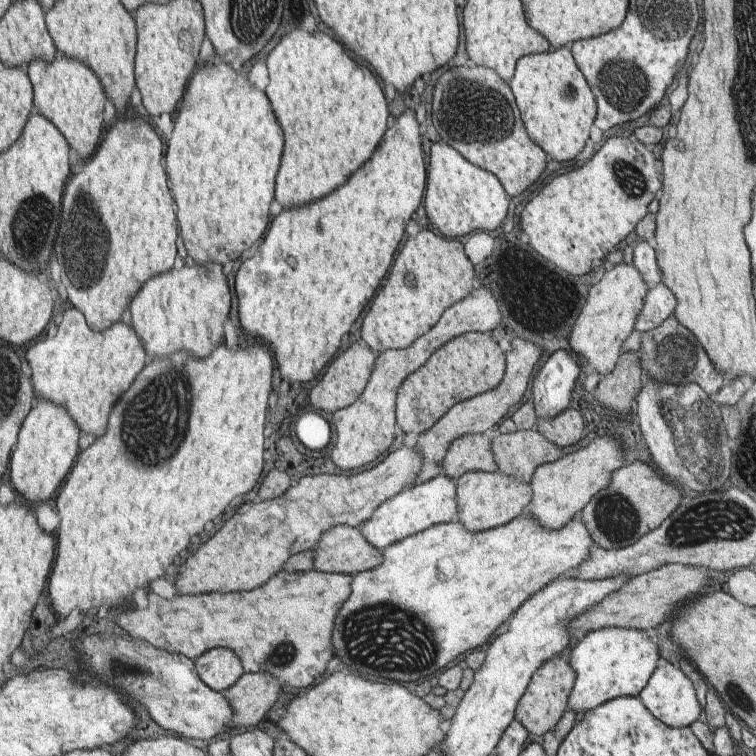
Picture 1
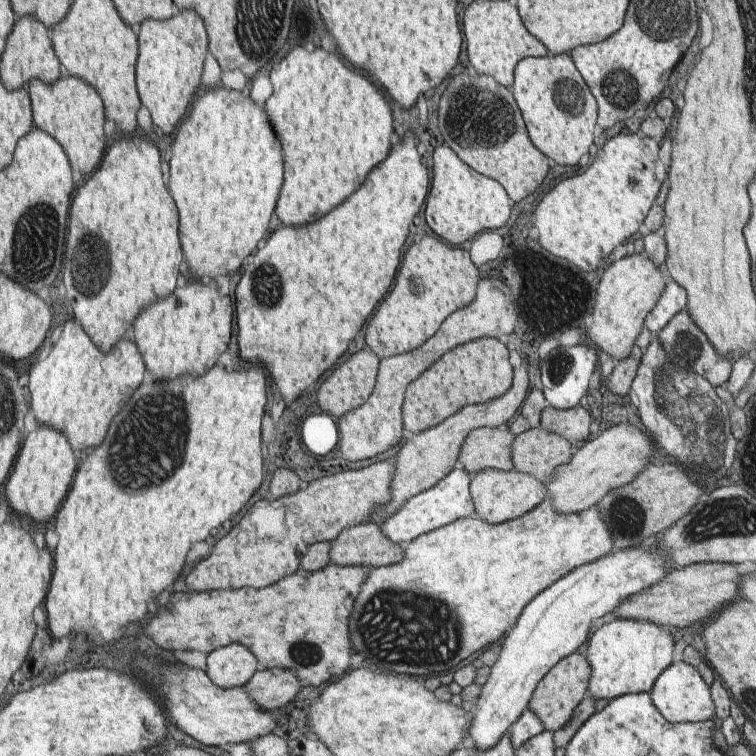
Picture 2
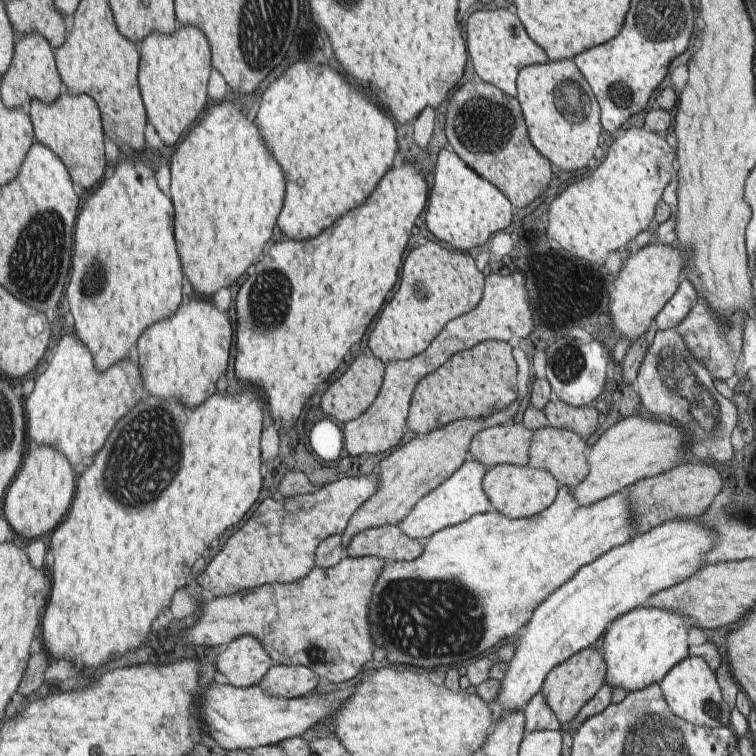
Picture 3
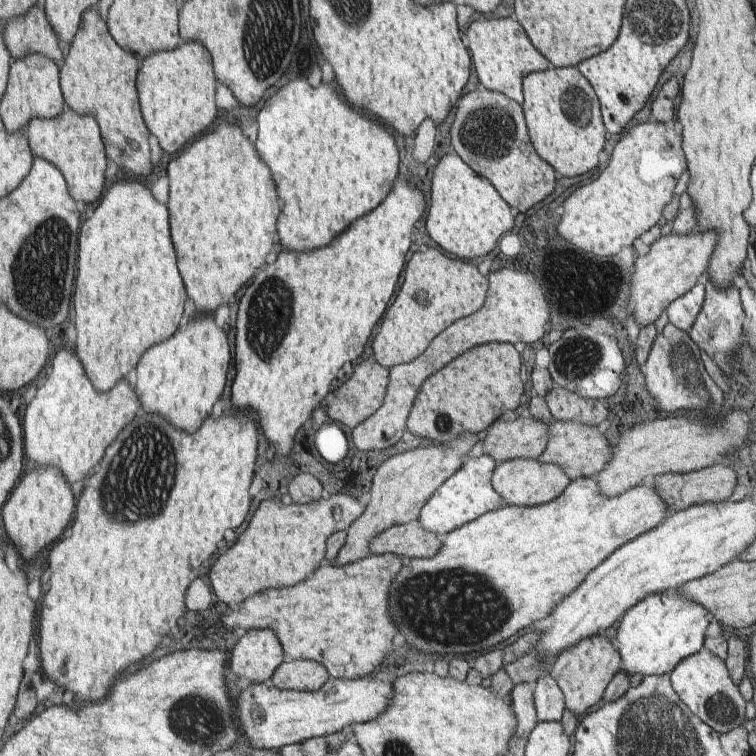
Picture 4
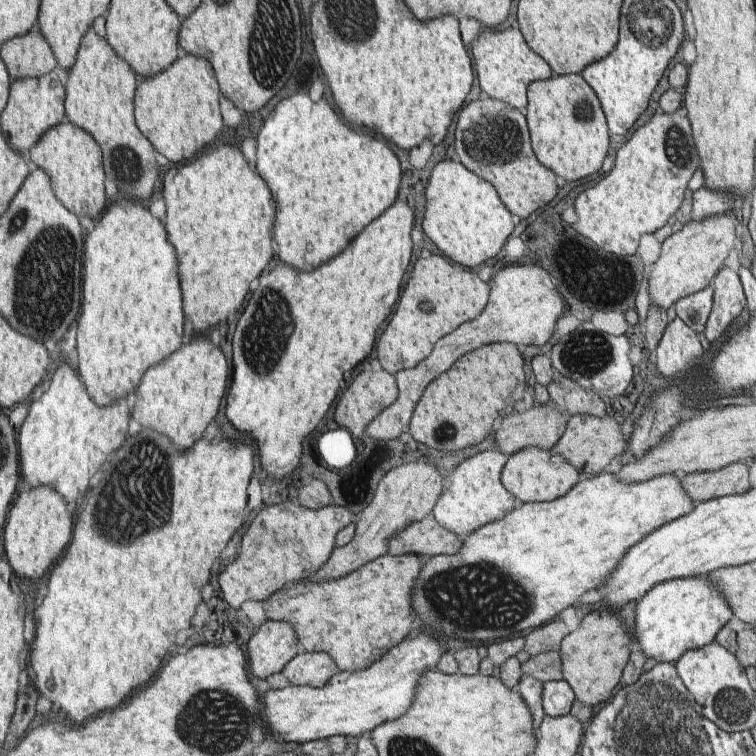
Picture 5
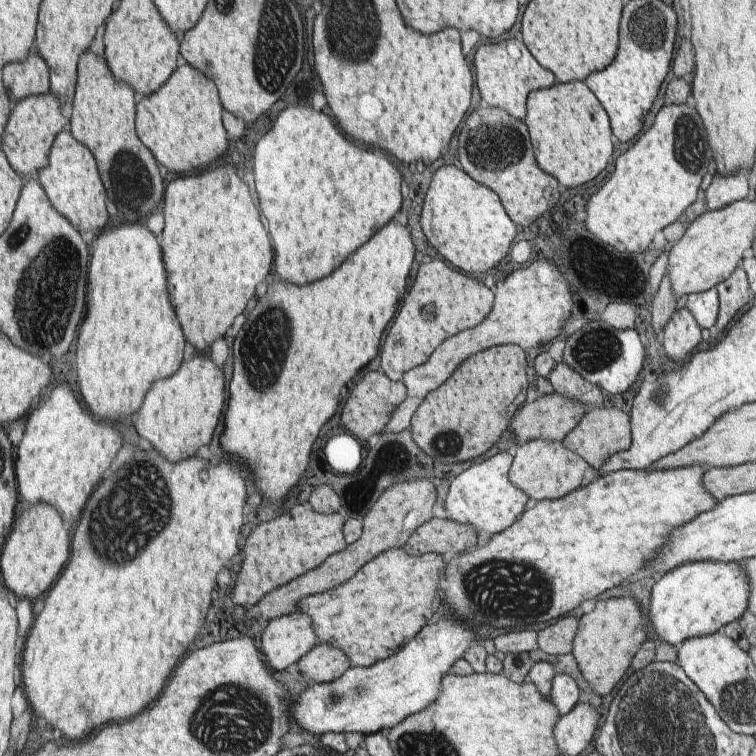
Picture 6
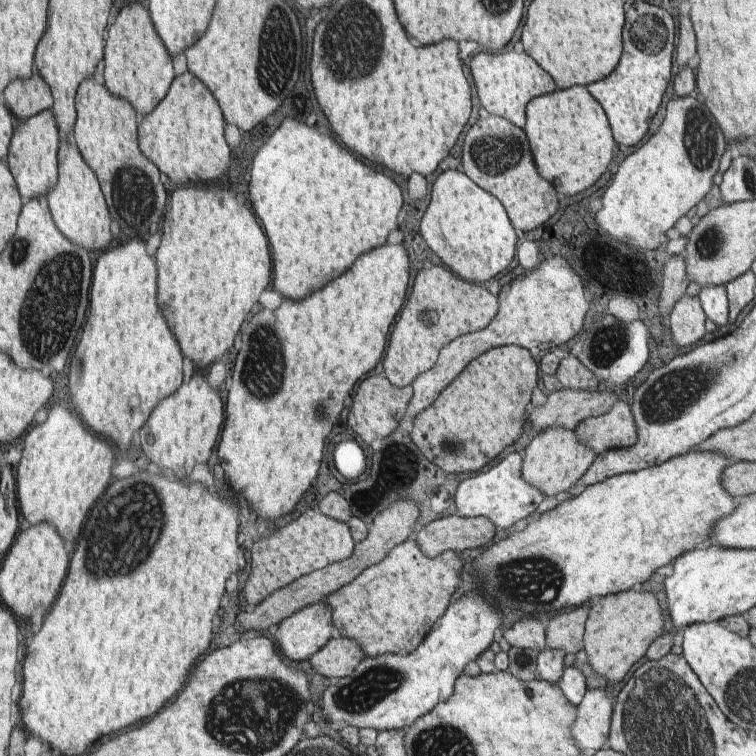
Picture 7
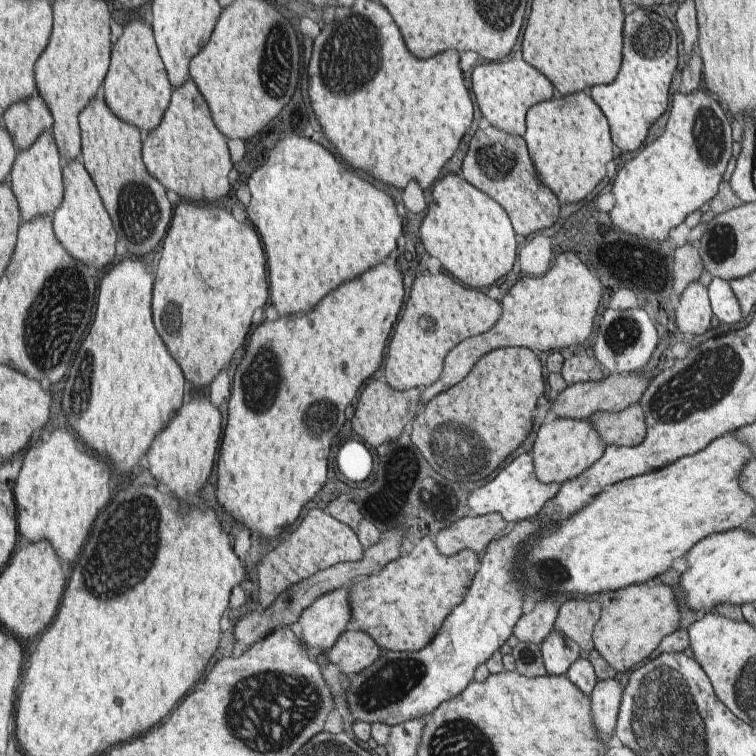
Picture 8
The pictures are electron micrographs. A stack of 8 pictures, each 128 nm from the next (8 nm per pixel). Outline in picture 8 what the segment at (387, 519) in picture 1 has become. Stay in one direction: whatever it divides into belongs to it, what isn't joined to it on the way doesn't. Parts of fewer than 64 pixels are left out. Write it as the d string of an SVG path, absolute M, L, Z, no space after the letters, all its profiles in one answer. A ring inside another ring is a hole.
M529 452L516 456L486 486L472 490L468 494L468 506L470 506L471 515L474 517L496 513L504 515L507 522L518 523L537 517L545 508L545 504L548 501L552 501L558 492L560 492L560 486L557 483L544 483L538 479L535 470L535 460Z

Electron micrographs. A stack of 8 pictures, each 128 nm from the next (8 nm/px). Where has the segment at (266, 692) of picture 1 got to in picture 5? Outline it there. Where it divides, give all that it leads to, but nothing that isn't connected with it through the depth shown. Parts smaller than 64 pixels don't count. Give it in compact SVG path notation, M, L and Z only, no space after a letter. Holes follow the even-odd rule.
M299 652L285 669L281 670L290 684L314 688L324 686L339 671L333 656L325 652Z

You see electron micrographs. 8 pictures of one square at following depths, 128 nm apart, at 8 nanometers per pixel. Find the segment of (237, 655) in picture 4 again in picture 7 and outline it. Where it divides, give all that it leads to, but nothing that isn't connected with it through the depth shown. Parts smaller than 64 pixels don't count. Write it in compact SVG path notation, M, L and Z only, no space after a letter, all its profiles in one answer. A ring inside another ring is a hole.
M321 601L285 617L278 625L275 641L286 658L300 662L312 657L336 635L332 608L327 601Z

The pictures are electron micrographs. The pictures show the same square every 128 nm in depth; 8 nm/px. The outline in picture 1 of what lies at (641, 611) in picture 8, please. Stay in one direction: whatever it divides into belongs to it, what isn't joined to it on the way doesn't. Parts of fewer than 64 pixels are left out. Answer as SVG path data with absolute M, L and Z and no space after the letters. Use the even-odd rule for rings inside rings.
M562 657L551 658L530 681L529 689L526 690L525 696L517 708L515 720L522 722L526 730L533 736L544 736L550 732L558 720L564 716L564 712L569 709L569 698L573 692L574 685L577 682L578 674L570 662L566 662Z

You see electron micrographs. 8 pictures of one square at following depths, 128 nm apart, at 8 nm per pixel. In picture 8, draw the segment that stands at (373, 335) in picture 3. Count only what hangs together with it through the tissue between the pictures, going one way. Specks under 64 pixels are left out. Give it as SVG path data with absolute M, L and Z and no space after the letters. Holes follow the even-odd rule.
M441 271L440 274L424 272L422 276L418 276L413 281L402 318L398 320L397 329L390 338L386 362L384 362L384 376L387 383L397 391L432 386L434 382L438 382L438 378L444 372L445 358L450 350L467 338L488 332L500 318L500 304L492 300L490 296L482 294L480 290L466 288L466 286L454 282L454 278L448 276L448 273L444 271Z

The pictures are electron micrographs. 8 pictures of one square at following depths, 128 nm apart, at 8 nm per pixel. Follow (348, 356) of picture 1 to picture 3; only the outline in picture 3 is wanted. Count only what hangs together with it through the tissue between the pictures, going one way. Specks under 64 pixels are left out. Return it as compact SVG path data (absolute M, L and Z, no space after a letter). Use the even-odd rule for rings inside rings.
M367 353L360 354L350 368L340 376L338 380L331 384L325 394L321 397L322 414L334 416L338 422L347 422L360 418L377 400L378 393L381 392L381 386L384 384L385 363L374 355Z

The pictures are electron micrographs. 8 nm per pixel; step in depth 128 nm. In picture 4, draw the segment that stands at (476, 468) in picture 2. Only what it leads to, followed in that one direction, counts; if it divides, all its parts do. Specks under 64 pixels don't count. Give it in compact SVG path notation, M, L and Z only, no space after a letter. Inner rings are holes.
M530 415L516 420L498 419L481 437L483 452L496 459L497 464L516 458L536 460L549 444L550 425L536 422Z

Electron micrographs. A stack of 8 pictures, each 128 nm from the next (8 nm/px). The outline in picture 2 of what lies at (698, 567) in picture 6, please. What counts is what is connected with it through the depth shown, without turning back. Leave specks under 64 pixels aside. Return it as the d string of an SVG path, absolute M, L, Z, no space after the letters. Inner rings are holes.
M617 618L605 623L588 640L590 666L593 676L589 682L589 692L594 700L612 700L622 695L642 692L650 693L657 678L669 668L672 660L672 632L663 631L656 622L642 622L636 618Z

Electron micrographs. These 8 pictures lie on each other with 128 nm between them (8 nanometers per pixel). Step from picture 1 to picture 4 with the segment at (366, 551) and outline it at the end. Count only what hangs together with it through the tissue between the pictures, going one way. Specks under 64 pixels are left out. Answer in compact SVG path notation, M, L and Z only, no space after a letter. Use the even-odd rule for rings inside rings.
M410 521L401 525L393 526L384 533L378 534L374 538L373 546L371 551L374 555L383 555L386 553L392 553L396 555L401 555L404 560L409 560L413 558L430 558L436 556L442 550L442 546L445 542L442 540L442 536L438 534L432 534L432 532L426 530L417 521Z

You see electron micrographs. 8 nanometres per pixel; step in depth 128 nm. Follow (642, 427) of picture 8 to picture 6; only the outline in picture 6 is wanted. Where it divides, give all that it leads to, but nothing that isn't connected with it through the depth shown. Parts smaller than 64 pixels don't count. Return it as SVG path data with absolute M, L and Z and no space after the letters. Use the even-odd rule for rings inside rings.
M603 406L591 407L582 417L580 424L563 440L563 443L570 450L581 455L589 463L590 468L594 468L594 472L598 474L605 461L608 461L613 454L628 450L633 444L632 418L628 410Z

